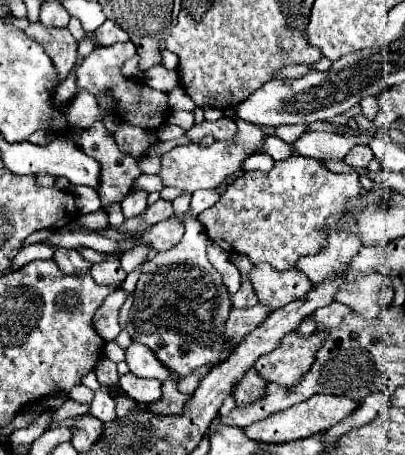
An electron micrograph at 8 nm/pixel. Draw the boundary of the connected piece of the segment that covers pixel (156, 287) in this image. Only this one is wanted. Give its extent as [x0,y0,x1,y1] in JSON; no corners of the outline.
[126,189,234,379]

